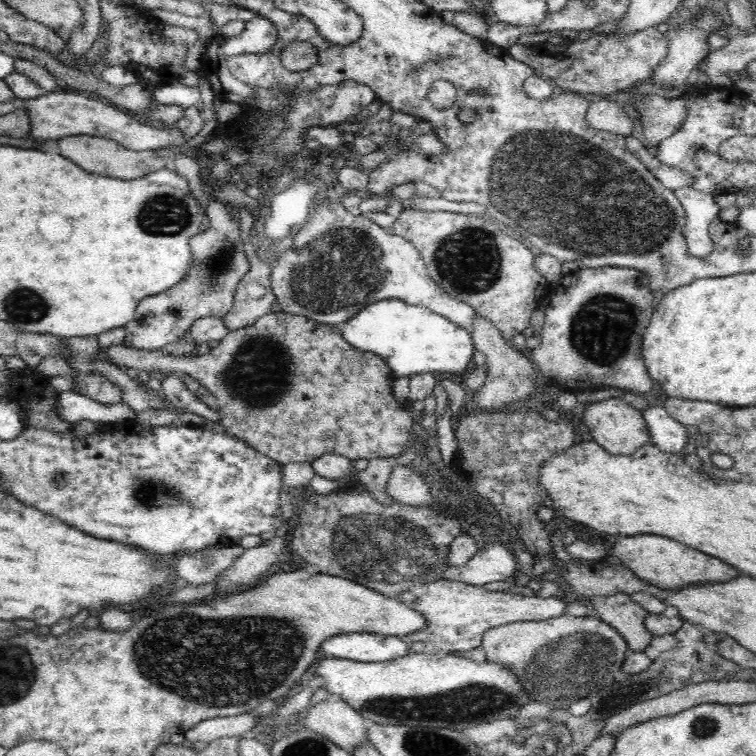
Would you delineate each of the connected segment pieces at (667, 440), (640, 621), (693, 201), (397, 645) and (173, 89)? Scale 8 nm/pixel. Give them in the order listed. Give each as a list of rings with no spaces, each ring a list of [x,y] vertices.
[[[648,405],[640,413],[650,433],[647,444],[658,447],[662,452],[674,454],[680,453],[691,442],[686,427],[670,417],[664,407]]]
[[[624,593],[611,597],[595,596],[585,603],[594,616],[608,623],[626,639],[630,650],[643,650],[650,644],[652,633],[644,627],[648,614],[630,596]]]
[[[690,187],[674,191],[678,203],[684,209],[684,241],[689,256],[705,258],[713,252],[709,226],[719,216],[721,209],[714,201],[714,195]]]
[[[367,632],[331,636],[322,642],[320,648],[325,656],[358,662],[379,663],[410,654],[409,645],[399,637]]]
[[[174,80],[166,82],[166,84],[152,86],[150,91],[158,105],[180,105],[187,109],[201,100],[200,84],[187,86]]]

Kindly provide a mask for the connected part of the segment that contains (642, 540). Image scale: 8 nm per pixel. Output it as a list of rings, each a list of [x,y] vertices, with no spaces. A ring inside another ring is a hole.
[[[622,536],[617,538],[608,550],[627,566],[636,576],[660,588],[678,588],[688,584],[706,584],[706,582],[726,582],[738,576],[738,570],[722,560],[704,556],[702,552],[676,544],[674,540],[662,536]]]

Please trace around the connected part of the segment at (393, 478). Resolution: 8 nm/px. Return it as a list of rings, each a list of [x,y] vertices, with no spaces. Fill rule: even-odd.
[[[409,465],[392,468],[387,486],[387,493],[396,502],[420,506],[420,504],[438,504],[430,487],[421,474],[414,472]]]

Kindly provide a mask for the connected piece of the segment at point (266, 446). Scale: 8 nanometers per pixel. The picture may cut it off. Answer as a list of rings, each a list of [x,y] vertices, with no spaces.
[[[270,312],[252,326],[229,332],[216,347],[198,355],[174,355],[166,347],[144,350],[124,344],[101,347],[90,361],[110,361],[114,365],[148,370],[152,375],[184,373],[196,379],[218,400],[221,430],[247,442],[258,452],[285,465],[312,463],[328,453],[352,460],[390,458],[404,452],[412,441],[410,405],[398,405],[392,393],[394,373],[382,357],[364,352],[344,340],[340,326],[318,323],[289,314]]]

